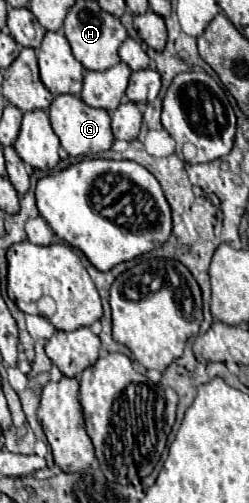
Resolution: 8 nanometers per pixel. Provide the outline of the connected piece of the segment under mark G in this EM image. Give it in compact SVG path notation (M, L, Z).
M71 93L57 95L49 107L49 119L51 119L51 127L53 127L55 135L61 141L61 147L73 157L91 157L95 153L107 151L107 149L111 149L111 145L115 141L113 131L111 131L109 113L103 109L87 107L77 95L71 95Z

